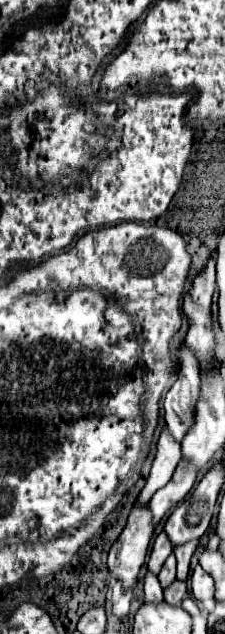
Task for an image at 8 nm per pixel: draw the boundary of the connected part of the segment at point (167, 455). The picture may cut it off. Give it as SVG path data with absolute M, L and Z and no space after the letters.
M163 427L161 437L157 441L157 455L155 455L155 461L151 467L151 475L139 495L141 503L147 503L157 489L167 485L167 481L171 479L179 461L181 461L181 443L173 441L173 435L169 433L169 429Z

